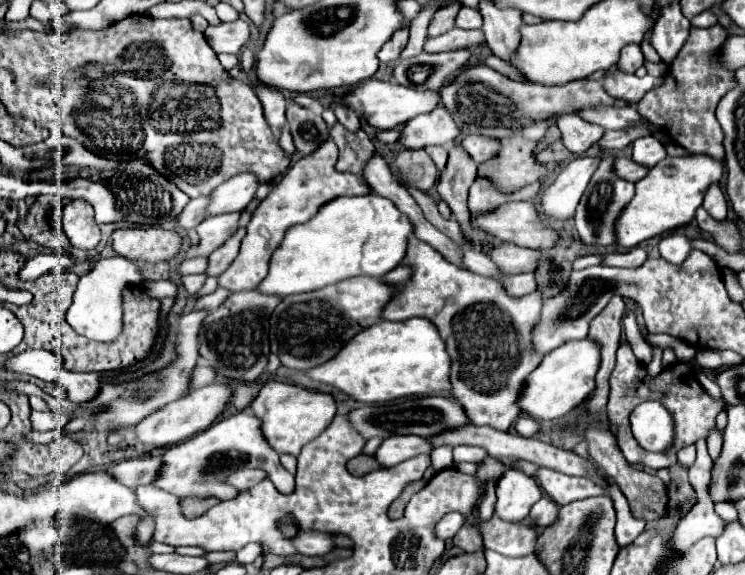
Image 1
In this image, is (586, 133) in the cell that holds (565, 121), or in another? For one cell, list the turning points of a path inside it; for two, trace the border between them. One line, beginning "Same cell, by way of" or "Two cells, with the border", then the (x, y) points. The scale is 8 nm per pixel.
Same cell, by way of (576, 124)

